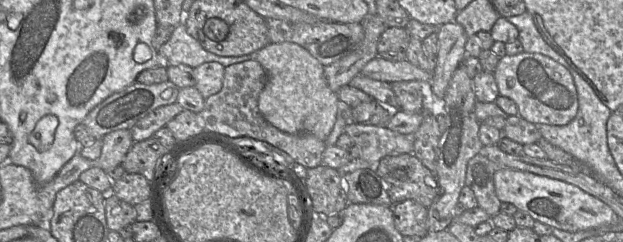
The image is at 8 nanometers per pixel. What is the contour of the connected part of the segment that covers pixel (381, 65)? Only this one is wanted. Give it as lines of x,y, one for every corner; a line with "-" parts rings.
379,56
369,61
361,70
361,74
368,78
388,83
419,81
431,84
433,76
433,73
416,67
408,60
392,62

